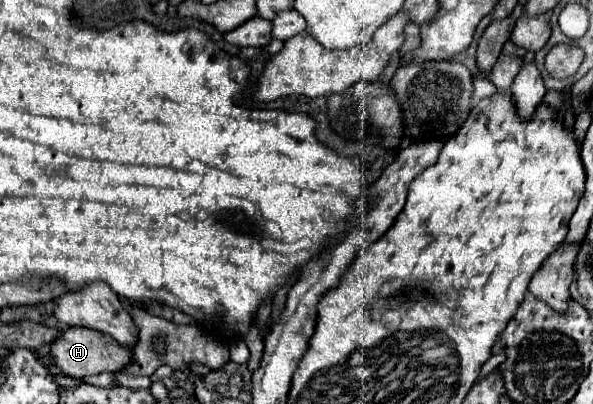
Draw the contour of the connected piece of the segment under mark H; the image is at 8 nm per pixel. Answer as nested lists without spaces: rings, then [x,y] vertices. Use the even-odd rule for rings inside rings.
[[[69,327],[65,329],[51,345],[49,355],[55,359],[55,365],[61,367],[69,377],[85,377],[85,375],[99,375],[99,373],[117,373],[133,361],[133,349],[125,349],[125,345],[117,345],[113,337],[97,333],[85,327]]]

